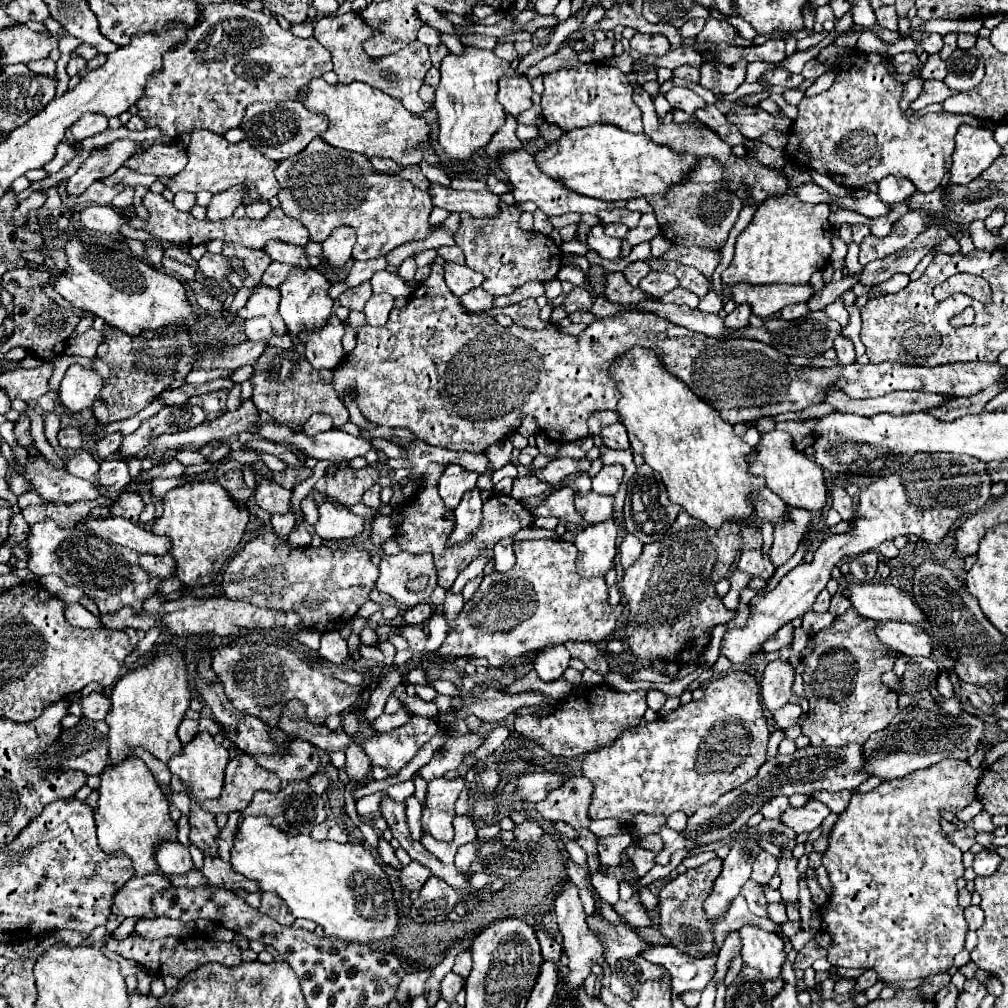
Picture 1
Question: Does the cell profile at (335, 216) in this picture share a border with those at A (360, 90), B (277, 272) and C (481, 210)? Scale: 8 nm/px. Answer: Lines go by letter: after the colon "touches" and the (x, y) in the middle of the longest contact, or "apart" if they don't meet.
A: touches (343, 149)
B: apart
C: touches (431, 198)

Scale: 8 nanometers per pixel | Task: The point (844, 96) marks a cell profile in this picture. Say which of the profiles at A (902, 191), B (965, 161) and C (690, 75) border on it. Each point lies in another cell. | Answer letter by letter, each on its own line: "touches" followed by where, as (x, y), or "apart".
A: touches (899, 176)
B: touches (957, 131)
C: apart

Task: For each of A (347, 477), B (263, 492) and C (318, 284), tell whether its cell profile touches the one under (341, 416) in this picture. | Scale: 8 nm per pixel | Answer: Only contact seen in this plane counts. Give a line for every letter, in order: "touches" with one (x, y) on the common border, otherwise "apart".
A: apart
B: apart
C: touches (297, 353)

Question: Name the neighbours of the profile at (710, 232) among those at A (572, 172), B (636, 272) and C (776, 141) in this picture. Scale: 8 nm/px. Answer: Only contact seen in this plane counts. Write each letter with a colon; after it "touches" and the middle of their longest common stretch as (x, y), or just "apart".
A: touches (665, 191)
B: apart
C: apart

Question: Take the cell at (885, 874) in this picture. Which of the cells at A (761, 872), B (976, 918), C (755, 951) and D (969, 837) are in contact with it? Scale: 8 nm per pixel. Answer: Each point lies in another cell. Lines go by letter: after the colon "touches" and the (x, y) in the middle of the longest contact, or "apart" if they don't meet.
A: apart
B: touches (965, 919)
C: apart
D: touches (954, 844)

